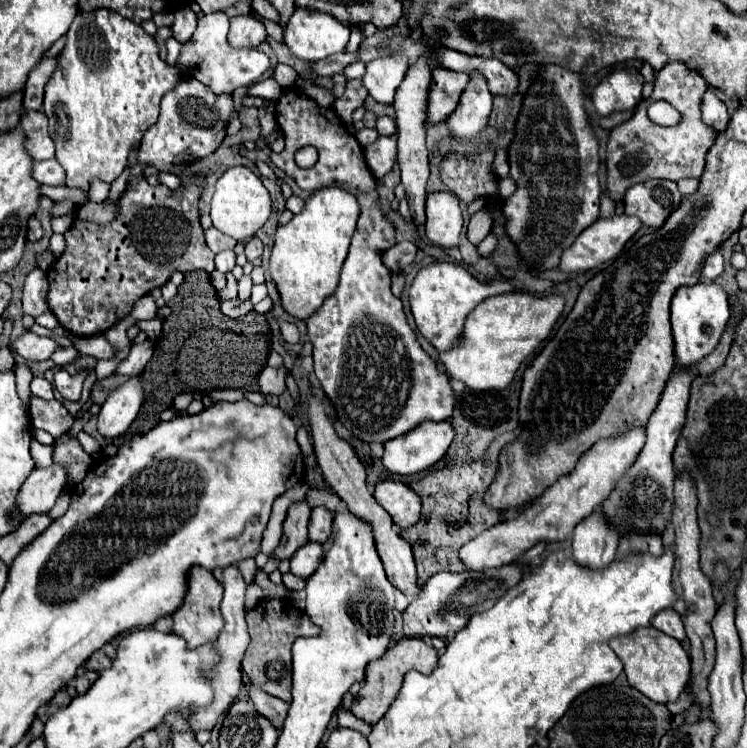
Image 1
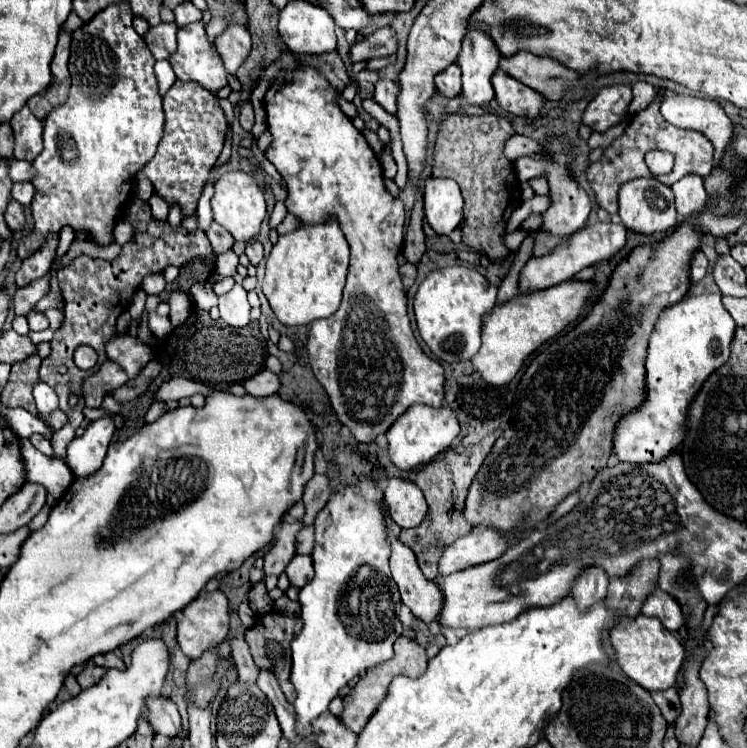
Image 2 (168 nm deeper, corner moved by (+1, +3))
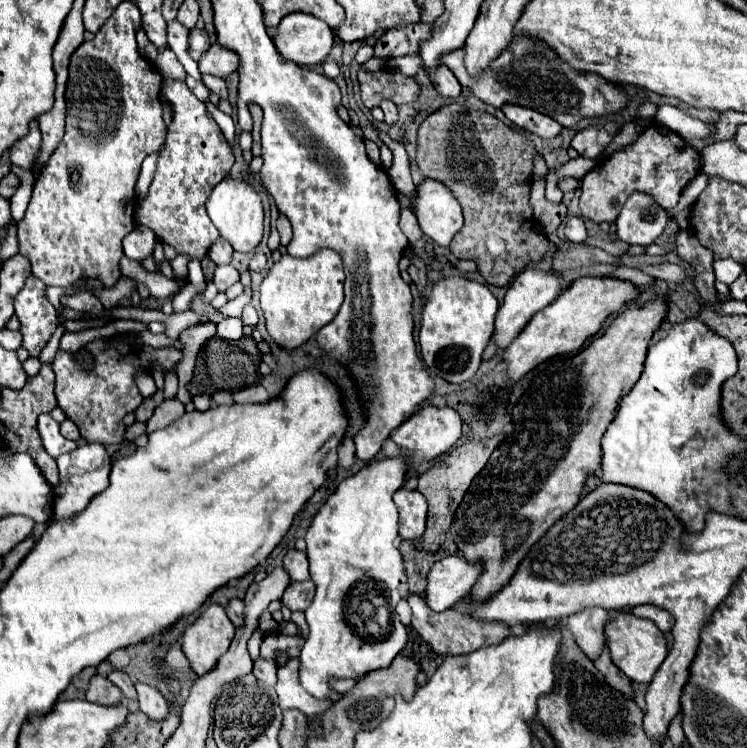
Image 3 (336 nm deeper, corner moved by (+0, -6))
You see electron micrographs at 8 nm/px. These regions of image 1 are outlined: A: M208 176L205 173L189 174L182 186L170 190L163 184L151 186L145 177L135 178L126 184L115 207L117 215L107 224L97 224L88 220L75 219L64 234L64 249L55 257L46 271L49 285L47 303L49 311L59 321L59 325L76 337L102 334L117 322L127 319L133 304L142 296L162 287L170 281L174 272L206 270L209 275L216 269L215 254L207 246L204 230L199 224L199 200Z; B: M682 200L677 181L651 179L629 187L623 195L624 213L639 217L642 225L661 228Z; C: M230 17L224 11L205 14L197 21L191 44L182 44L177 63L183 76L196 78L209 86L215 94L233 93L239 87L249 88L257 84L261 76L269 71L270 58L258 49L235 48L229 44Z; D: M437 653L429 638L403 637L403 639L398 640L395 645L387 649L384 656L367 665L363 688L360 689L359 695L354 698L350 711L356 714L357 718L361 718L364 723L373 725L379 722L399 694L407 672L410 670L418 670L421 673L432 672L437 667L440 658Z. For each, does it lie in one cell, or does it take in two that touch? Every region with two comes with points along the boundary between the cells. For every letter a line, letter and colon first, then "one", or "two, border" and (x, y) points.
A: one
B: one
C: one
D: one

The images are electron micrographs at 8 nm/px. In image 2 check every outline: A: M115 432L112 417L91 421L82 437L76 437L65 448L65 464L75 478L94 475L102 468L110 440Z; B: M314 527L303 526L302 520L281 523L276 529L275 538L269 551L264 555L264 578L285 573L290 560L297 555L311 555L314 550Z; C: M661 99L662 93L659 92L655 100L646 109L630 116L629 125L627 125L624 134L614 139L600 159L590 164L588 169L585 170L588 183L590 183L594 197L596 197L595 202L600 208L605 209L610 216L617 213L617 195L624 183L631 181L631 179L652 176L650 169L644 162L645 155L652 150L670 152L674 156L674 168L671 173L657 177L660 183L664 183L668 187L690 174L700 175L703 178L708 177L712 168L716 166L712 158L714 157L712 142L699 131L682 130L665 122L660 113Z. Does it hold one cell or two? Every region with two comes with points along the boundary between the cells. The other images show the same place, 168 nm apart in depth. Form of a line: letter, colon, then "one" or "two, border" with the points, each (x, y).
A: one
B: two, border (303, 526), (295, 535), (296, 553)
C: one

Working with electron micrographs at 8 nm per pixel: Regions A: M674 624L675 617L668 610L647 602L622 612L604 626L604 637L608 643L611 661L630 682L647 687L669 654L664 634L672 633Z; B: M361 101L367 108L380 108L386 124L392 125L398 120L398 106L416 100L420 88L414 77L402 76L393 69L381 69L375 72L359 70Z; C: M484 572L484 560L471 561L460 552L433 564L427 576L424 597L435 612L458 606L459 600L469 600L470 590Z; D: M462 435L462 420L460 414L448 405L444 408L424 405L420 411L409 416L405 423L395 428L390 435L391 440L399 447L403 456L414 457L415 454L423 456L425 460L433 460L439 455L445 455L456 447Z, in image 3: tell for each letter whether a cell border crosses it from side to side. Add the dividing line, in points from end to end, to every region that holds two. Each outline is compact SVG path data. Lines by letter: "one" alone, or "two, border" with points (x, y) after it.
A: two, border (630, 610), (637, 617), (650, 619), (663, 635)
B: two, border (378, 106), (383, 99), (389, 98), (397, 107)
C: one
D: one

